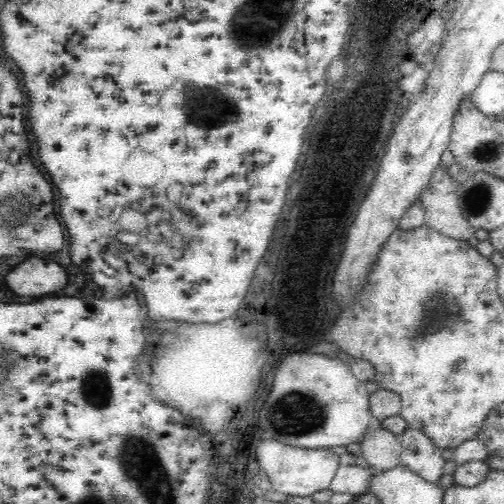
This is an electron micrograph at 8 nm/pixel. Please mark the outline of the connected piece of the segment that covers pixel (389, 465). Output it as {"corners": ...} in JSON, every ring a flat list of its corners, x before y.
{"corners":[[386,428,365,434,360,446,362,453,359,456,370,469,386,471,400,465,399,440]]}

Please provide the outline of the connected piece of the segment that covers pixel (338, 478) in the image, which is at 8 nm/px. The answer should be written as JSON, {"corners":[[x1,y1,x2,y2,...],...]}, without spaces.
{"corners":[[340,464,329,489,333,494,350,494,359,497,366,493,365,490,371,486,373,478,373,472,362,464]]}

